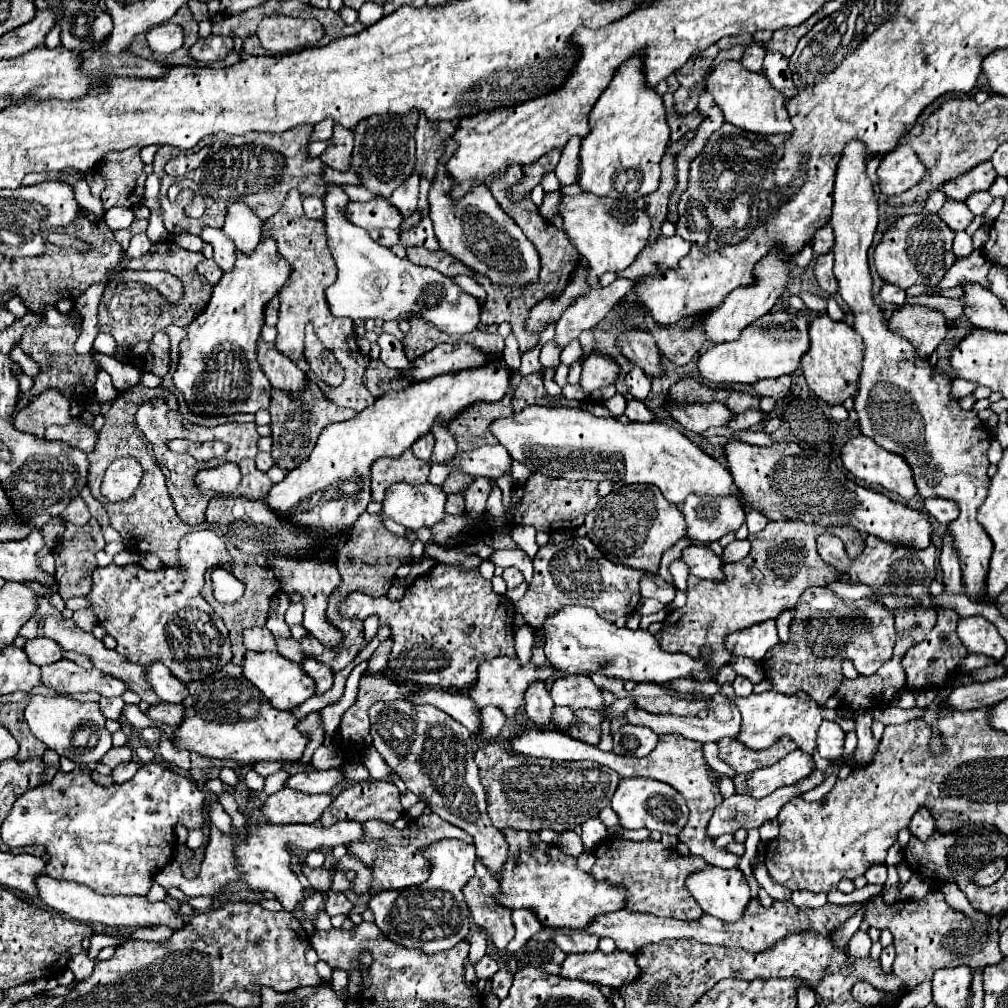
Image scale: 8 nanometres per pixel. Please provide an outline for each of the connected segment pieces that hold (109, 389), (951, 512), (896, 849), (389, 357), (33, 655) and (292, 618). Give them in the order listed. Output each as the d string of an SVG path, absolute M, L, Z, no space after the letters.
M100 370L96 374L96 392L98 392L98 400L104 402L104 400L114 400L118 396L118 390L112 386L112 378L108 372Z
M928 498L928 500L924 500L924 508L926 508L926 512L928 512L932 518L936 518L936 520L942 522L942 524L948 524L948 522L952 522L954 518L958 518L958 506L956 506L956 502L952 502L952 500Z
M896 840L894 844L891 846L891 848L888 850L886 856L885 863L888 866L895 866L896 864L902 862L904 860L904 857L902 854L902 848L899 845L898 841Z
M383 332L377 342L381 349L380 359L389 368L406 370L412 365L412 361L405 355L402 343L393 335Z
M32 638L32 640L26 640L24 652L28 654L30 662L36 664L36 666L52 664L52 662L62 658L62 648L54 640L50 640L50 638Z
M290 602L288 610L286 610L286 624L292 626L292 624L300 624L302 620L302 612L300 612L300 602Z

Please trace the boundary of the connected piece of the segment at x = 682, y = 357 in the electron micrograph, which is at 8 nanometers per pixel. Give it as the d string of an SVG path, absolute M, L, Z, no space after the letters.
M640 308L640 312L644 316L644 324L648 326L650 334L656 340L656 346L660 348L662 358L670 360L676 366L688 364L706 344L704 320L706 320L708 312L696 314L696 316L684 316L684 318L680 318L680 322L670 324L670 326L656 324L652 320L652 316L648 316L648 312L644 312L644 308Z

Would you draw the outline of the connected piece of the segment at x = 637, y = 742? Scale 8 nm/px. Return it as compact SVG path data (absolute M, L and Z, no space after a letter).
M624 724L614 734L614 752L624 756L648 756L658 744L658 736L646 726Z

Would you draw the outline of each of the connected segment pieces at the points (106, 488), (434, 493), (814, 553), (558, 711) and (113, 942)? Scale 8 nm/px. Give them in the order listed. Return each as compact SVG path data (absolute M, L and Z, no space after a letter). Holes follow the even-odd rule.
M118 458L114 460L104 476L102 494L108 502L122 502L128 500L130 494L138 488L138 474L140 464L134 458Z
M392 484L388 488L382 514L408 530L418 530L424 526L434 526L444 516L446 492L434 484Z
M784 520L784 522L768 522L768 526L754 534L752 540L752 550L750 554L734 564L724 564L722 572L724 572L724 580L700 580L696 576L690 576L692 580L692 590L688 590L688 602L686 608L680 610L680 622L674 624L664 624L662 630L658 630L654 636L656 640L660 640L660 648L664 648L666 652L684 652L688 656L696 656L696 658L704 658L708 660L708 664L712 664L712 668L720 668L720 664L728 664L728 650L724 648L724 640L728 634L742 630L746 626L752 626L756 622L764 622L768 618L776 618L782 610L786 608L794 608L796 600L800 598L800 594L810 588L810 586L826 586L828 582L836 580L836 570L834 566L826 564L818 550L816 550L816 538L824 532L830 530L836 536L842 536L842 542L846 546L846 552L850 558L854 558L856 554L860 554L864 550L864 540L860 536L858 530L850 528L850 526L840 526L840 528L824 528L818 524L804 524L800 520ZM700 648L710 648L710 654L700 654Z
M556 706L552 712L552 728L548 728L548 732L552 732L552 730L570 732L574 726L578 726L578 716L574 714L574 710Z
M94 934L90 942L92 942L92 944L90 944L90 950L88 950L88 954L90 954L90 958L92 958L92 960L96 960L98 952L100 952L104 946L118 946L118 944L122 944L122 942L124 942L124 938L106 936L106 934Z

